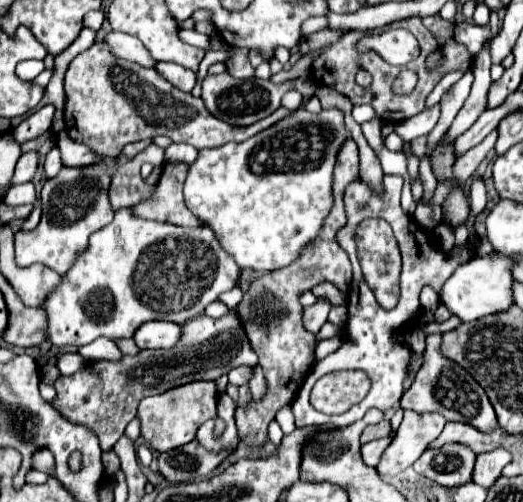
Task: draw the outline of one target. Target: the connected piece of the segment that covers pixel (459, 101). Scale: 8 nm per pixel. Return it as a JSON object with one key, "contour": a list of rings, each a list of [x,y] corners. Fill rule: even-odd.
{"contour":[[[473,72],[465,74],[459,82],[455,82],[455,84],[449,88],[449,92],[441,98],[441,118],[439,118],[437,126],[427,134],[427,138],[429,138],[429,140],[427,140],[427,144],[429,144],[427,148],[429,148],[429,150],[431,150],[431,148],[439,142],[439,138],[443,138],[443,134],[449,130],[455,114],[459,112],[459,108],[463,106],[463,102],[465,102],[467,96],[469,96],[471,82],[473,82]]]}

